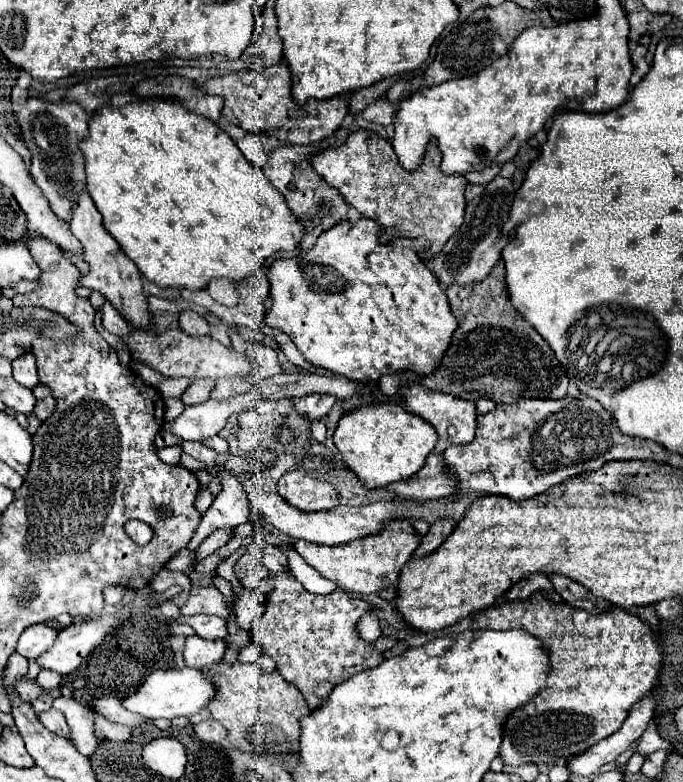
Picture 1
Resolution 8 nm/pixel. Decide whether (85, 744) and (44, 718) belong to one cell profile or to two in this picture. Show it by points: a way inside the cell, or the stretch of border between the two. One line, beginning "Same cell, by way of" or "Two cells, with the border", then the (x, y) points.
Two cells, with the border (52, 706), (55, 709), (61, 711), (63, 715), (65, 715), (67, 725), (69, 726), (70, 731), (69, 738)

